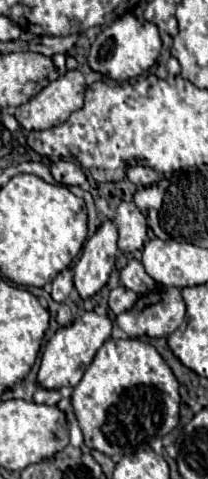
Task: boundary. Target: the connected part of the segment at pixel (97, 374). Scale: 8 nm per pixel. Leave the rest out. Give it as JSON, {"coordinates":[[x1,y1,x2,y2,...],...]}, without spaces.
{"coordinates":[[109,339,97,351,93,363,85,371,81,383,71,393,73,411,89,449,97,449,109,457,123,457,147,449,155,437,165,437,179,421,179,383,157,353,157,349,139,339]]}

